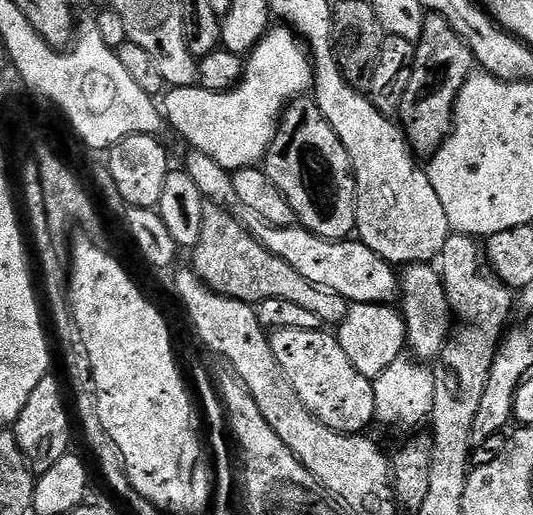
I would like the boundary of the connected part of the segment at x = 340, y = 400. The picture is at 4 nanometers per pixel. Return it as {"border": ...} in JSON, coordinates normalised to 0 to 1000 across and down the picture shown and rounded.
{"border":[[[522,635],[505,650],[505,668],[516,685],[516,701],[523,701],[527,722],[553,755],[561,779],[606,825],[629,833],[645,845],[675,845],[690,839],[692,827],[702,827],[707,804],[704,802],[704,755],[700,738],[681,732],[666,709],[659,709],[651,685],[644,685],[644,670],[636,670],[630,649],[617,650],[610,639],[567,643],[563,635]]]}

